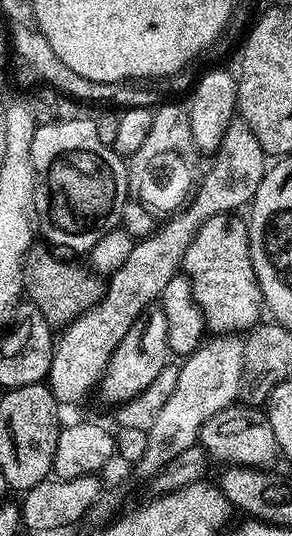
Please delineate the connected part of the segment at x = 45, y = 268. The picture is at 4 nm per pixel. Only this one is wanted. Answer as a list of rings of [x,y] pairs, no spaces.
[[[33,245],[24,256],[21,291],[26,293],[31,304],[42,310],[42,318],[46,318],[46,322],[52,325],[53,329],[63,330],[99,304],[106,284],[101,277],[86,268],[84,270],[60,260],[50,252],[52,250],[47,245],[41,245]]]

